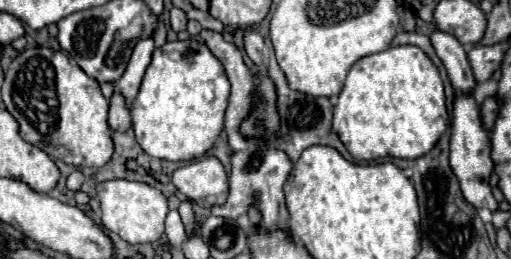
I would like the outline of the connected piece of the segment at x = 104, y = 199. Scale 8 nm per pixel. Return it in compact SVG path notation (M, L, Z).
M114 179L114 181L98 183L96 193L102 203L102 225L108 231L120 235L128 243L152 243L162 237L168 205L166 205L166 197L158 189L146 183Z

